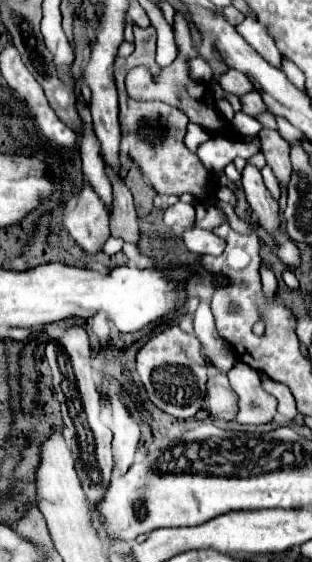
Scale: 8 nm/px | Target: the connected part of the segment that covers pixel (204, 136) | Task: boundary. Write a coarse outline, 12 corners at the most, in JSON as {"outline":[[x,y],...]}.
{"outline":[[189,123],[187,147],[197,151],[199,143],[207,141],[209,135],[203,127]]}

